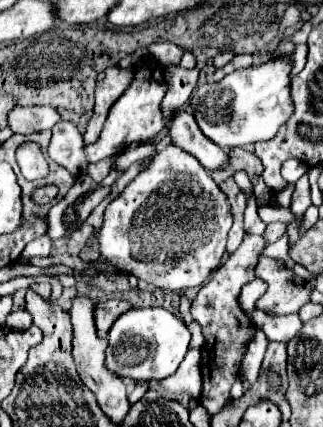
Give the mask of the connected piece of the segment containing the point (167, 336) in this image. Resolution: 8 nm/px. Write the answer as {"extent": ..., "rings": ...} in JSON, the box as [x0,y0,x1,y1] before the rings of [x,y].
{"extent":[106,308,190,382],"rings":[[[134,308],[128,310],[108,334],[106,364],[118,376],[128,376],[134,382],[150,382],[172,376],[184,360],[190,346],[190,330],[186,324],[164,308]]]}

